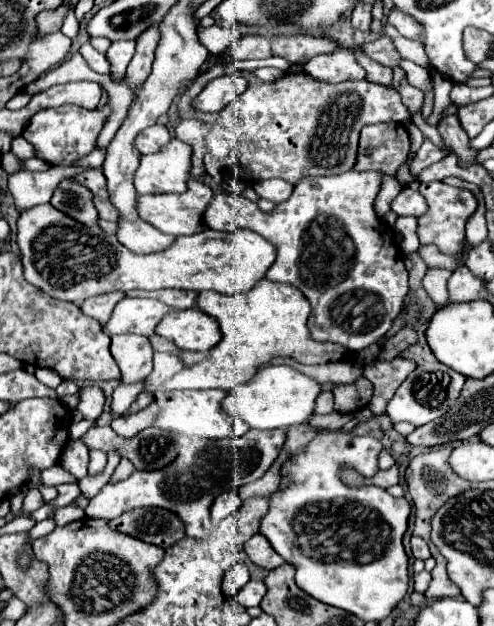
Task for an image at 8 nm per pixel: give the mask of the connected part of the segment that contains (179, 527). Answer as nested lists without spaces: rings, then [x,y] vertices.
[[[154,506],[126,512],[120,518],[114,518],[110,526],[162,548],[180,542],[184,536],[184,522],[172,510],[154,508]]]

